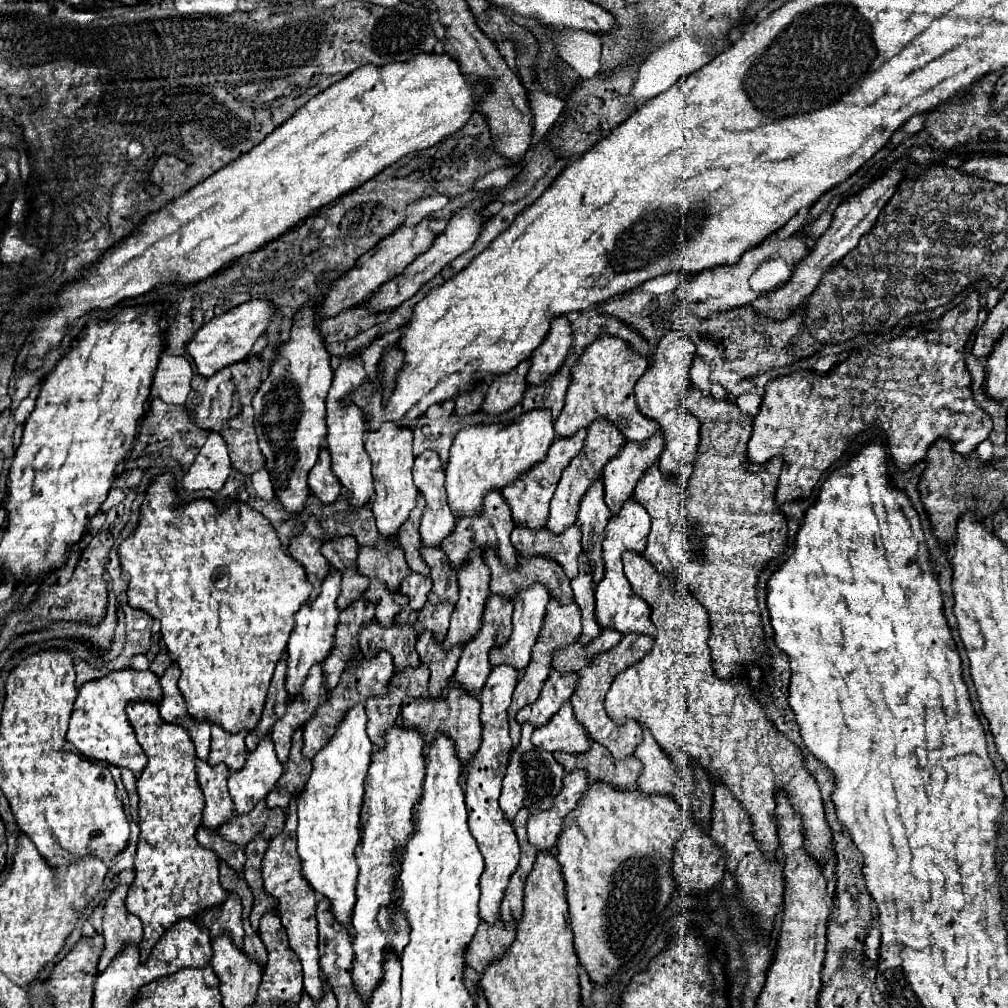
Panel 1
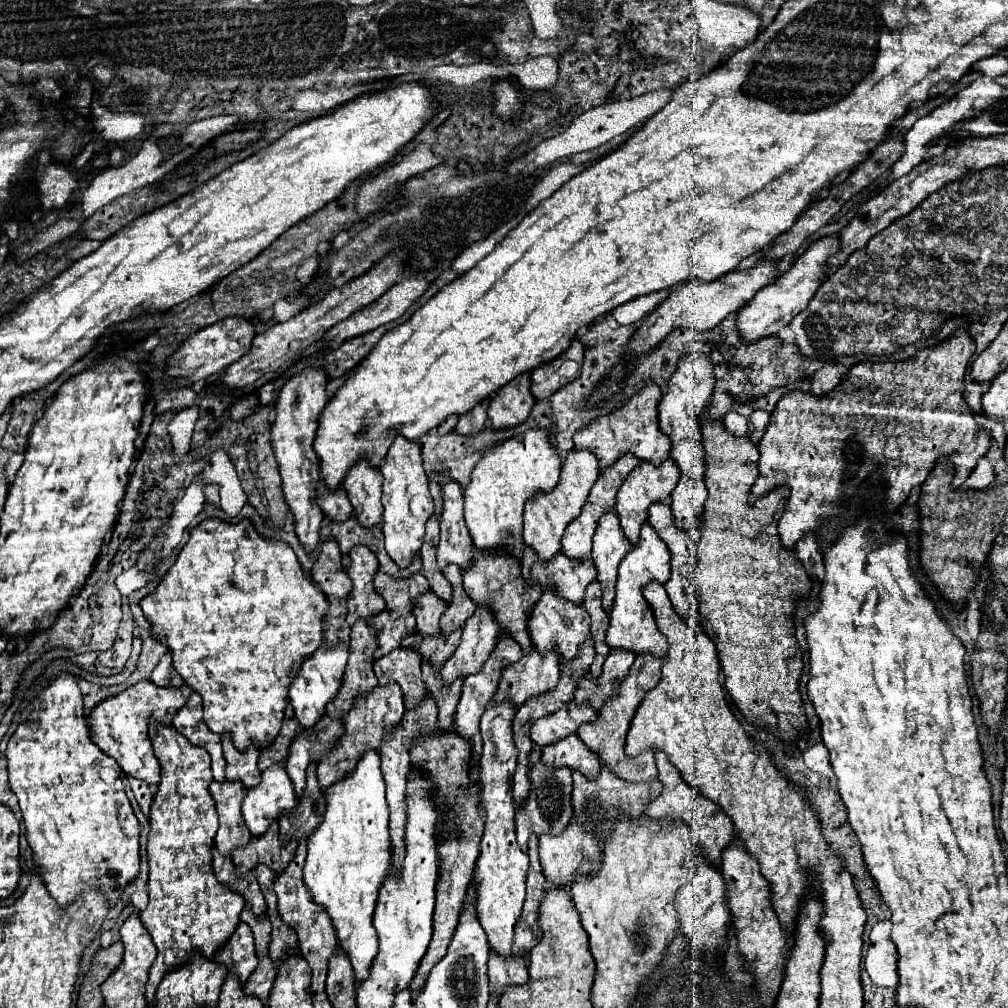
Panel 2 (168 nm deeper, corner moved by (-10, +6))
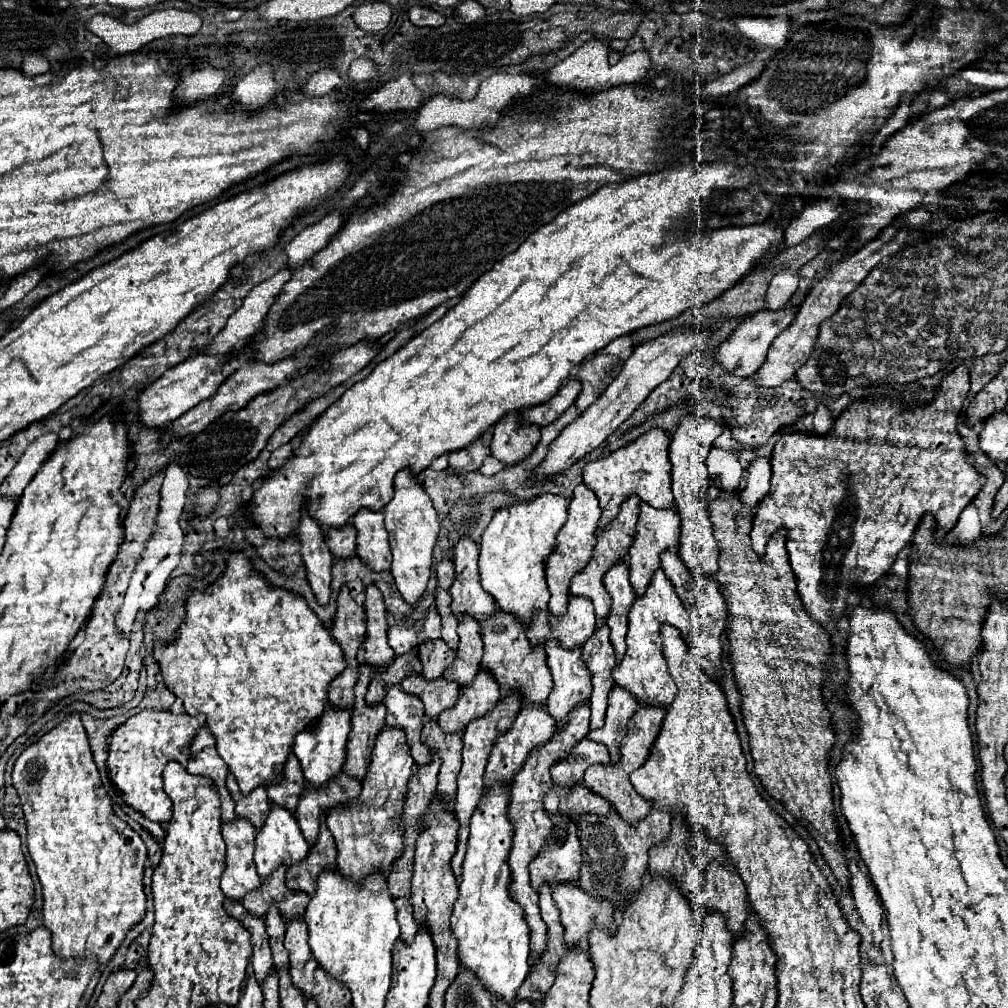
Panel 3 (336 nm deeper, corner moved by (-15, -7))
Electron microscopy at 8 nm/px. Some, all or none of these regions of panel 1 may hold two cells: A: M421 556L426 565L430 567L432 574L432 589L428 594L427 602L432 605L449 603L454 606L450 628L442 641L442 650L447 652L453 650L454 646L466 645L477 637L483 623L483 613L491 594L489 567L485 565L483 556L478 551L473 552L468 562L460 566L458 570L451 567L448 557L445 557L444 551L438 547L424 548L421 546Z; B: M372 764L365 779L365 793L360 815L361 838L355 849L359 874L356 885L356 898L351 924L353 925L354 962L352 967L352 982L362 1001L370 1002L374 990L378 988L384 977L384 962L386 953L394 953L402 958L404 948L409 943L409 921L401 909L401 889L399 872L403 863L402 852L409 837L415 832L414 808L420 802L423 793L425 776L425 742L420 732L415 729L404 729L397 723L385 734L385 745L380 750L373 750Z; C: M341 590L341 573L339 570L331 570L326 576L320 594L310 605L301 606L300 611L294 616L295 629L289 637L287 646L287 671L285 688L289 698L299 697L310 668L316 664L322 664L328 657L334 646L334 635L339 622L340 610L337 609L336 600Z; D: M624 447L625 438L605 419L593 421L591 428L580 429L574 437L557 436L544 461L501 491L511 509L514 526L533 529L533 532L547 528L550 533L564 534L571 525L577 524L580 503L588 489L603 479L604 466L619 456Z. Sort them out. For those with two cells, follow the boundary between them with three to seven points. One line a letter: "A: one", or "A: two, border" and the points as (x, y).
A: two, border (457, 570), (458, 598), (454, 606)
B: one
C: one
D: two, border (587, 430), (582, 448), (561, 473), (551, 496), (546, 527)

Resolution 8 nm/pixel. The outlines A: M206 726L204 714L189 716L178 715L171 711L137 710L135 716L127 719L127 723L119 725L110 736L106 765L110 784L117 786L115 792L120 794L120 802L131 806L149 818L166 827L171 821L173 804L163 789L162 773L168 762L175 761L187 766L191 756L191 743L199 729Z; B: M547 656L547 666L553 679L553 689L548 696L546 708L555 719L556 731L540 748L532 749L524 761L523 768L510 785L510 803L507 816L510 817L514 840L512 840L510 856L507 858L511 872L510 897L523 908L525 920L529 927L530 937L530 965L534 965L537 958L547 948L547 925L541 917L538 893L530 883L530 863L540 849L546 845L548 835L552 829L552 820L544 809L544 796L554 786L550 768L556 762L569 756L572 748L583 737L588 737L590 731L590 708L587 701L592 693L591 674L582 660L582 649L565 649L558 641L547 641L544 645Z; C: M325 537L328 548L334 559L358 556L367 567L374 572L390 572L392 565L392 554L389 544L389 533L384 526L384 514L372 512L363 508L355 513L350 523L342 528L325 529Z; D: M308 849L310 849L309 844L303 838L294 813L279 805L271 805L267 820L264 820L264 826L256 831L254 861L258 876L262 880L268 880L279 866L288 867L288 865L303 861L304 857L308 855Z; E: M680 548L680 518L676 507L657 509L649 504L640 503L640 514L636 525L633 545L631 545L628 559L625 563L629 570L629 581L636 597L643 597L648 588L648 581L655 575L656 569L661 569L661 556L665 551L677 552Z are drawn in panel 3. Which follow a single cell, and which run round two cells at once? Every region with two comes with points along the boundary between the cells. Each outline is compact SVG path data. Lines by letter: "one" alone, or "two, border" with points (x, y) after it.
A: one
B: two, border (586, 702), (578, 704), (567, 715), (567, 720), (556, 729)
C: two, border (349, 524), (355, 531), (356, 554)
D: one
E: one

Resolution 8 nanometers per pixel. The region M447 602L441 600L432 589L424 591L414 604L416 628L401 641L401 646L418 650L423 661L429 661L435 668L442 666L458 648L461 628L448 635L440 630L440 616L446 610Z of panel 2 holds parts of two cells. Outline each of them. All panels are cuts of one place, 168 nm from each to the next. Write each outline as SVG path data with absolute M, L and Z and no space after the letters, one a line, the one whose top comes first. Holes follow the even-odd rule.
M428 588L428 591L418 595L413 610L416 617L415 630L428 635L439 633L440 616L446 610L446 605L447 602L441 600L432 589Z
M456 628L448 635L443 634L441 630L432 635L422 634L419 630L414 630L402 639L401 646L418 650L423 661L429 661L435 668L439 668L456 651L460 644L460 638L461 628Z

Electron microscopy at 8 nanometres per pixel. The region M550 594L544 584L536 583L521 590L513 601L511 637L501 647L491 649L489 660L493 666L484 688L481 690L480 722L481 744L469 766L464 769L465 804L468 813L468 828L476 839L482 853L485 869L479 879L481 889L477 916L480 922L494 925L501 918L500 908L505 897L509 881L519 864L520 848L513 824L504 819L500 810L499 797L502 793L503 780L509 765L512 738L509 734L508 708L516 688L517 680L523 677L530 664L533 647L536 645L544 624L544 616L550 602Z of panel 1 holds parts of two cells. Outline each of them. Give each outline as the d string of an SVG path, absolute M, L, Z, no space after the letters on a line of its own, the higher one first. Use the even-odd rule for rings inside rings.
M536 583L527 589L521 590L519 595L513 601L513 614L512 614L512 628L513 633L511 637L501 647L491 649L489 660L493 667L498 665L510 665L517 671L518 680L525 675L526 668L530 664L533 647L536 645L540 632L542 632L544 624L544 616L547 611L547 606L550 602L550 594L544 588L544 584Z
M510 665L493 667L479 696L481 744L473 755L469 766L464 769L463 791L468 813L468 828L476 839L485 863L484 872L479 879L481 894L477 916L480 916L480 922L488 925L496 924L501 918L502 900L507 892L509 881L518 867L520 858L520 848L514 826L505 821L504 812L500 810L499 805L503 780L509 765L509 756L511 756L510 749L512 749L508 708L511 705L517 680L517 671Z

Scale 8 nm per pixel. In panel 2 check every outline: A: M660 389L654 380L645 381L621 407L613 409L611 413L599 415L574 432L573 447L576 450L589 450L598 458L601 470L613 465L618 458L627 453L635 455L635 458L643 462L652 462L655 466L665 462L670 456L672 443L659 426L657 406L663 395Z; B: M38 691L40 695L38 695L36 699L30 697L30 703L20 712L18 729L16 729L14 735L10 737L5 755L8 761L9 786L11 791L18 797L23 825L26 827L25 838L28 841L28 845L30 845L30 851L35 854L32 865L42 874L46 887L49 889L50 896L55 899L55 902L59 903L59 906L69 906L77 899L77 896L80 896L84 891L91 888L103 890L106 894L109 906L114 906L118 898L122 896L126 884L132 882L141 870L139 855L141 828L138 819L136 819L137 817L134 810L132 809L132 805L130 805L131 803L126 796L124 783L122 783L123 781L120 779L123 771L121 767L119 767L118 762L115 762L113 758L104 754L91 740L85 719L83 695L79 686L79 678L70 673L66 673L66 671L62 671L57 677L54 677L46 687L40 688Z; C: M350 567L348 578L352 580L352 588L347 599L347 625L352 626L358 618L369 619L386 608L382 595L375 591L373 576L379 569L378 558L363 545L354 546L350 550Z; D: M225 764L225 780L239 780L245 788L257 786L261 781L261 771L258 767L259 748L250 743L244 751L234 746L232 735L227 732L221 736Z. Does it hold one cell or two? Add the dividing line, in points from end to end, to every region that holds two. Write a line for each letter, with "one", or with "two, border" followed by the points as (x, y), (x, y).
A: one
B: one
C: one
D: one

